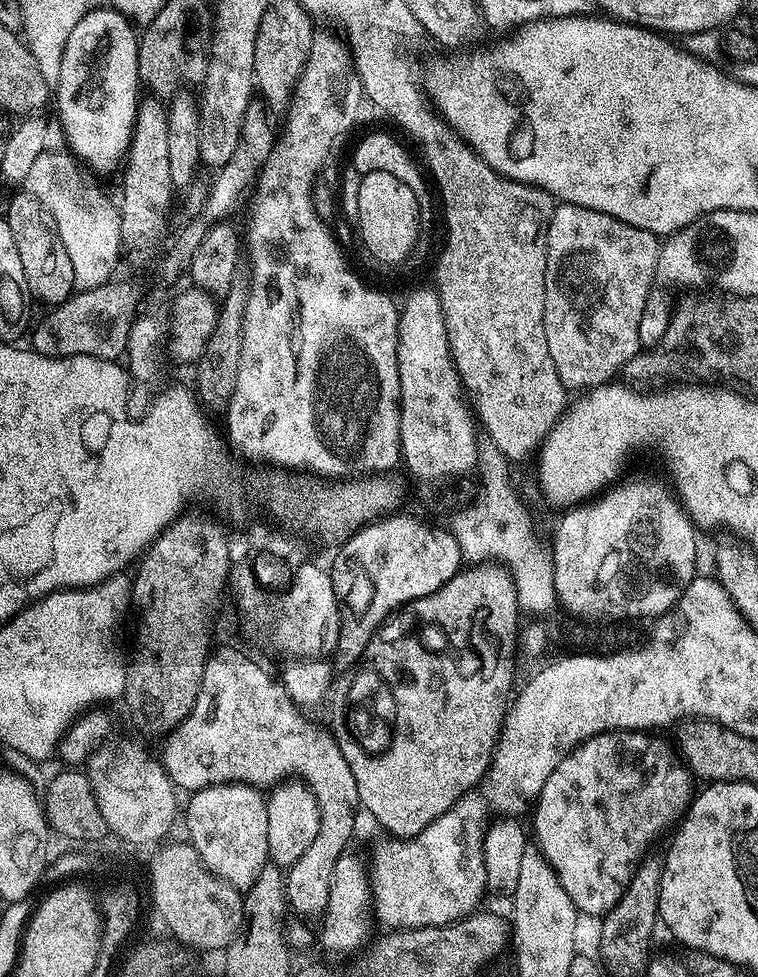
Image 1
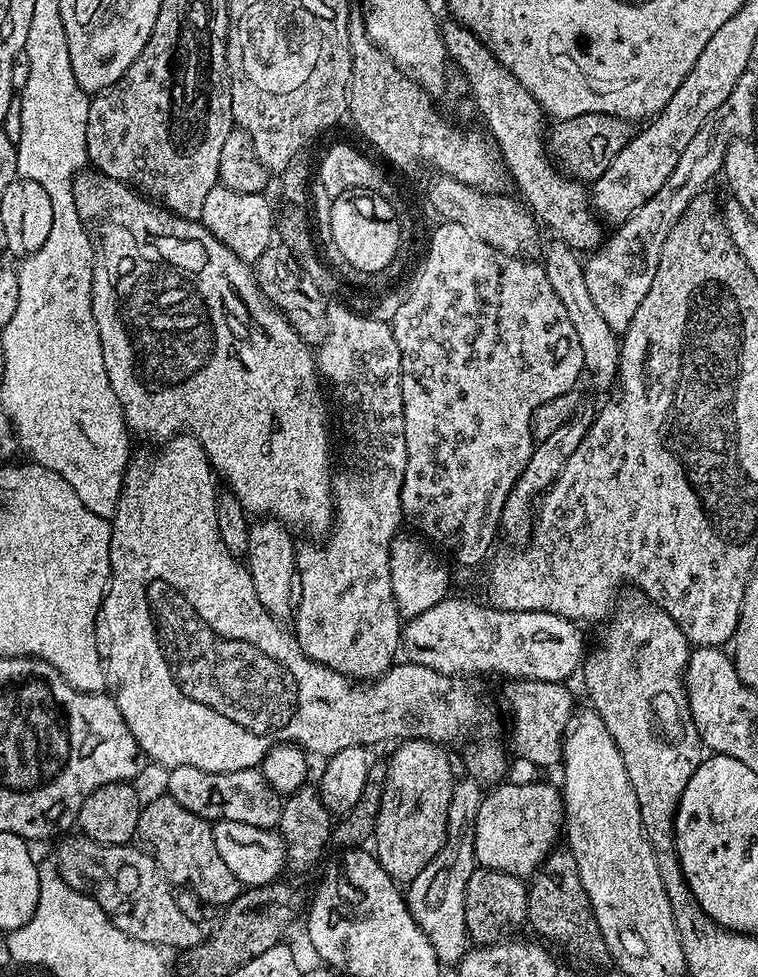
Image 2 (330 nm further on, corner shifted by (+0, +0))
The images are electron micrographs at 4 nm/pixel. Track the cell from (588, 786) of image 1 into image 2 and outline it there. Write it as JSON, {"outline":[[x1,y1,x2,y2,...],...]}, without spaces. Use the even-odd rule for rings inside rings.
{"outline":[[501,782,491,789,492,792,483,797,478,806,478,818,476,819,476,829,474,830,474,850,476,851,476,862,479,867,489,868,490,870,498,870,505,872,511,876,518,876,521,878,531,878,536,875,536,871,540,869,544,859,557,847,556,839,561,839,562,825,565,823,566,817,564,815,564,798,559,787,556,788,552,784,508,784,509,782]]}

